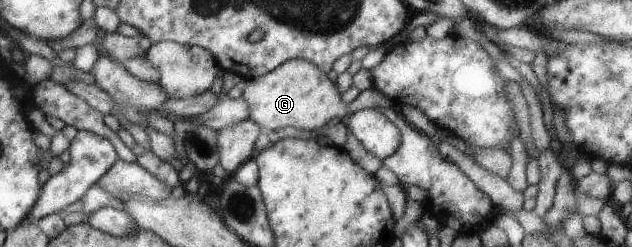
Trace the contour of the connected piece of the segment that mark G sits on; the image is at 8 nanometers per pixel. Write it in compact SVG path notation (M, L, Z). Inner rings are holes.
M290 59L267 74L244 79L242 100L248 106L248 119L261 133L294 127L313 132L324 127L332 118L348 114L351 104L338 92L326 73L302 59Z

